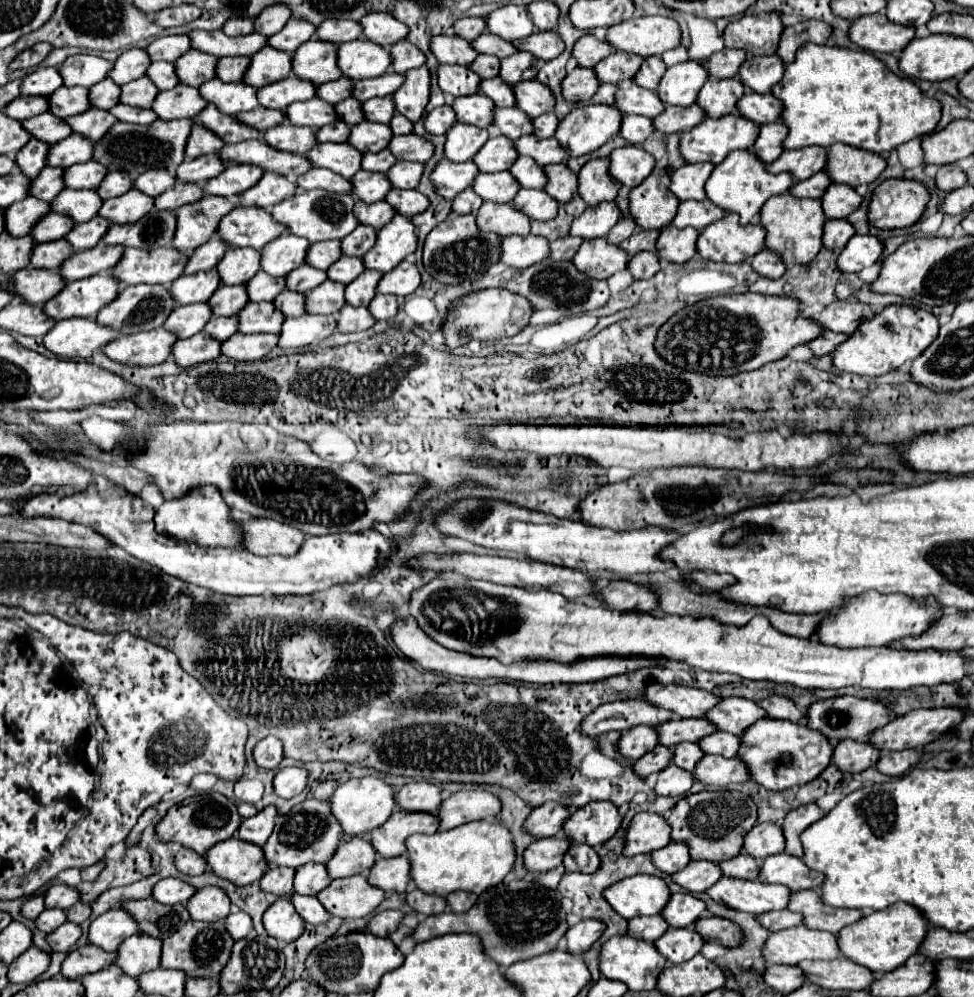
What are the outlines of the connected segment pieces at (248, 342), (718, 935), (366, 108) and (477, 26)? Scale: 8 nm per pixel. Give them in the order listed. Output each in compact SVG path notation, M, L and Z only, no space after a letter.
M237 332L221 344L221 352L233 360L261 360L277 348L279 334L241 334Z
M701 916L695 924L695 930L703 934L705 942L717 942L727 948L737 948L743 942L743 930L737 926L737 922L731 922L727 918Z
M391 96L371 98L371 100L363 102L363 112L365 112L365 118L371 122L389 124L391 118L395 116L395 102L391 100Z
M467 16L467 18L457 20L457 22L453 24L453 28L455 28L455 34L459 34L461 38L473 42L475 38L479 38L479 36L487 30L487 18L483 18L483 16L469 18L469 16Z

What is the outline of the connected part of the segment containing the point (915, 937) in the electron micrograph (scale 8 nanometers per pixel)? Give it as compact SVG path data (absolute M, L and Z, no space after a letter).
M895 902L885 910L871 912L869 916L863 916L859 922L843 928L839 932L839 948L853 962L869 968L875 974L885 974L895 970L897 966L903 966L907 958L917 954L927 932L929 922L925 920L919 908L907 902Z

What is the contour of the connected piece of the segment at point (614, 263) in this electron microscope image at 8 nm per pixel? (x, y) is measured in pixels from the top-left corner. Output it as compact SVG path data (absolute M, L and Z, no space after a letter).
M595 238L595 240L583 240L573 262L575 266L579 266L579 270L591 274L591 278L601 280L609 278L619 270L625 270L629 254L619 246L605 242L605 238Z

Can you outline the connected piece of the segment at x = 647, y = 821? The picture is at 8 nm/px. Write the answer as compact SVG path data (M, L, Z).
M653 812L637 814L627 830L627 846L623 852L627 856L649 854L657 848L665 848L671 842L671 826L667 820Z

